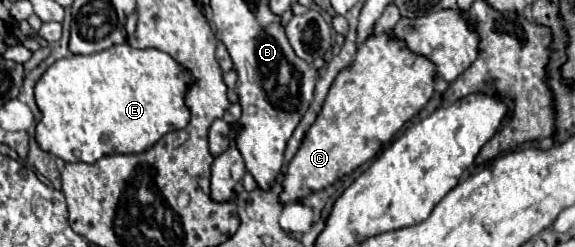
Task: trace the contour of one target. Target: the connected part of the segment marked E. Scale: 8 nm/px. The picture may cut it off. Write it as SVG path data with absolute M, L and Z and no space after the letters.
M118 44L118 46L112 46L108 50L102 50L102 52L96 52L96 54L88 54L88 56L82 56L82 54L68 54L66 58L60 58L56 60L42 76L40 80L36 82L34 86L34 100L36 100L36 106L42 114L40 122L36 124L36 142L38 146L56 156L56 158L62 158L64 162L84 162L84 164L94 164L98 162L102 156L108 156L108 154L138 154L138 152L144 152L148 148L152 148L166 132L172 132L172 130L180 130L188 124L190 120L190 112L184 104L184 94L186 94L186 88L188 84L192 82L192 76L182 70L176 60L172 56L168 56L166 52L162 50L156 50L156 48L146 48L146 50L138 50L138 48L132 48L130 44Z

